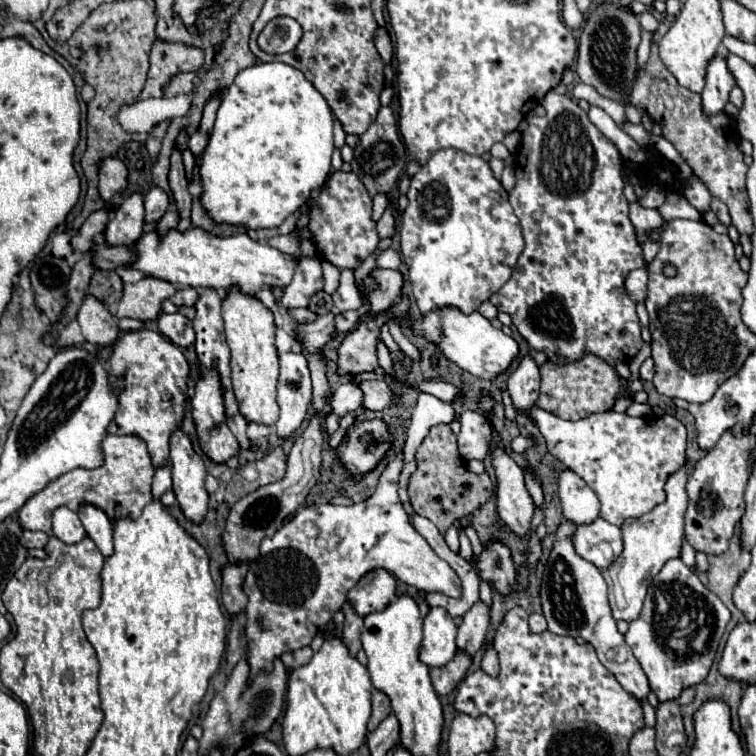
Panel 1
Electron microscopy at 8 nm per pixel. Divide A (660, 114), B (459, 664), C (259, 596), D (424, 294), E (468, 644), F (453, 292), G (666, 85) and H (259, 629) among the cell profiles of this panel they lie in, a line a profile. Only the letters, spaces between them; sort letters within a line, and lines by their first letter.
A G
B
C H
D F
E

